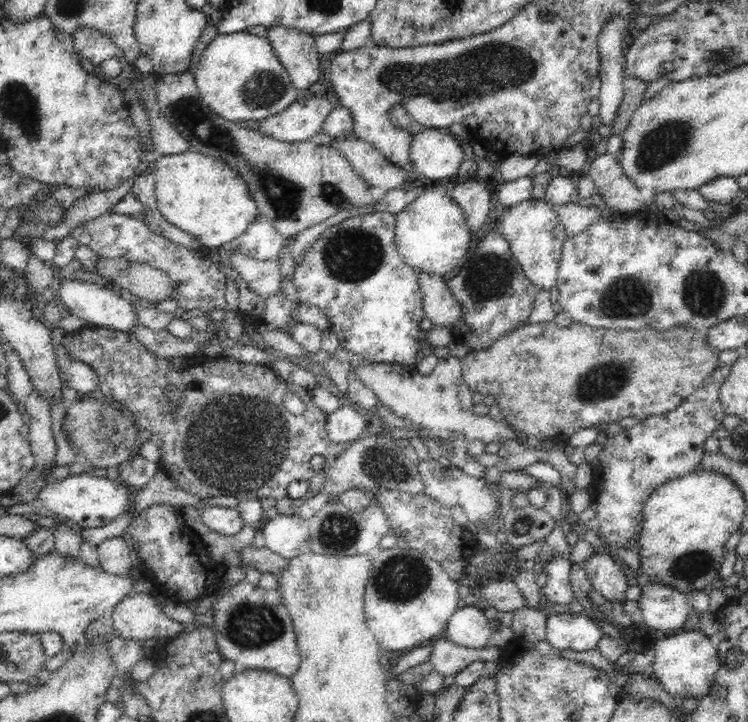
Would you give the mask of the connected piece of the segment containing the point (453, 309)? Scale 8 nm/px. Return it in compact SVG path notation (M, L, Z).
M426 271L418 272L417 277L423 294L424 316L434 326L457 329L463 321L463 314L444 279Z

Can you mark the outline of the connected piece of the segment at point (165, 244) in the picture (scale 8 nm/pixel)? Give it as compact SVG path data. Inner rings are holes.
M110 208L99 217L74 228L70 236L78 241L78 246L90 247L100 257L124 257L134 262L148 263L168 273L176 286L186 288L184 298L180 298L178 294L171 296L177 302L179 312L202 310L207 314L210 310L225 308L227 276L220 270L219 263L213 262L208 257L208 252L203 252L202 249L182 246L148 229L139 215L112 213Z

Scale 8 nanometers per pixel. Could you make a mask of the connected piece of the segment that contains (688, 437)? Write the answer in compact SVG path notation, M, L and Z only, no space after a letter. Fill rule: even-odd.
M724 364L714 369L710 376L702 383L702 386L687 396L674 410L658 416L650 416L640 419L635 426L630 429L622 429L617 436L608 437L608 441L602 446L598 458L593 466L593 506L596 510L595 517L598 519L599 528L607 539L618 547L629 548L637 541L641 529L642 509L650 494L666 484L666 481L684 476L696 471L696 466L700 466L700 460L704 456L707 439L723 425L726 416L724 407L720 403L720 386L728 378L731 365Z

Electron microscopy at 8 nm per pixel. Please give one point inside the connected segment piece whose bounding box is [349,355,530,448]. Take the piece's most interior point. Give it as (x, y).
(430, 402)

